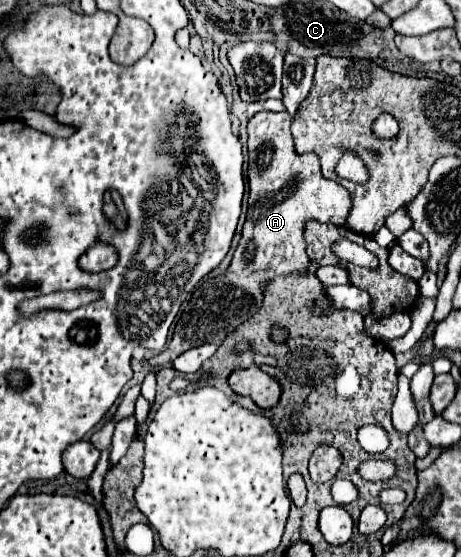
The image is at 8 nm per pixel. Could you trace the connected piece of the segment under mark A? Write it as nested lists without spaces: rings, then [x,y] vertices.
[[[262,110],[248,122],[250,200],[248,200],[246,222],[242,228],[242,238],[238,242],[238,248],[232,256],[228,270],[222,276],[200,282],[198,292],[194,288],[190,300],[186,300],[180,306],[172,340],[166,350],[162,350],[160,354],[150,358],[152,366],[168,366],[174,358],[178,358],[182,352],[186,352],[194,346],[202,346],[208,342],[222,344],[226,334],[234,332],[242,322],[250,320],[258,312],[258,306],[262,306],[262,300],[264,300],[262,284],[266,284],[266,280],[274,280],[274,276],[288,276],[290,273],[306,274],[309,258],[302,230],[304,230],[304,222],[308,218],[318,220],[318,222],[346,226],[346,216],[350,214],[350,192],[344,186],[340,186],[338,182],[326,180],[322,176],[318,156],[314,156],[314,152],[306,152],[306,154],[296,152],[294,140],[290,134],[290,124],[292,124],[292,118],[288,116],[286,110],[282,110],[282,112]]]

